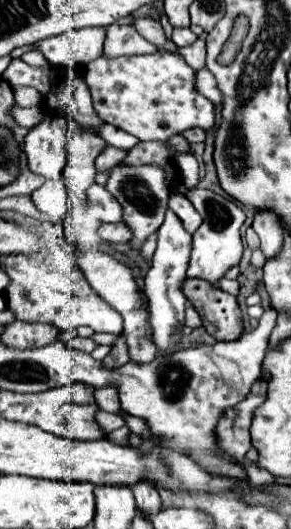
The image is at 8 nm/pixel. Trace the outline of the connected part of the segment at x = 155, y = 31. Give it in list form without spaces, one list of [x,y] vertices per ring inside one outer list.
[[[139,17],[139,19],[135,19],[131,25],[133,25],[133,27],[137,29],[137,33],[139,33],[141,37],[145,37],[147,41],[151,41],[151,43],[155,43],[155,45],[159,45],[159,47],[165,47],[167,51],[177,51],[177,47],[175,47],[171,41],[165,39],[165,33],[163,33],[159,21],[155,21],[155,19],[151,19],[151,17]]]

